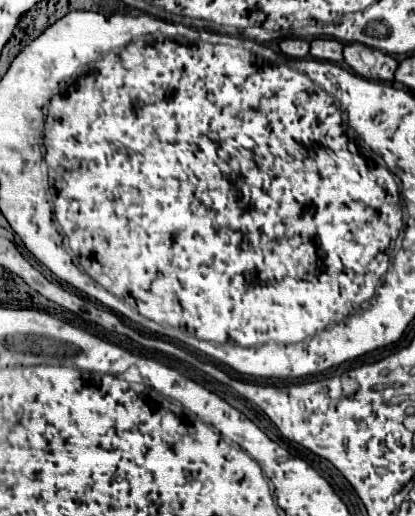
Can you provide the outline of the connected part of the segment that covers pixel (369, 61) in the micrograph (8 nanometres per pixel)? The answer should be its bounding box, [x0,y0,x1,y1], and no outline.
[344,44,398,82]

